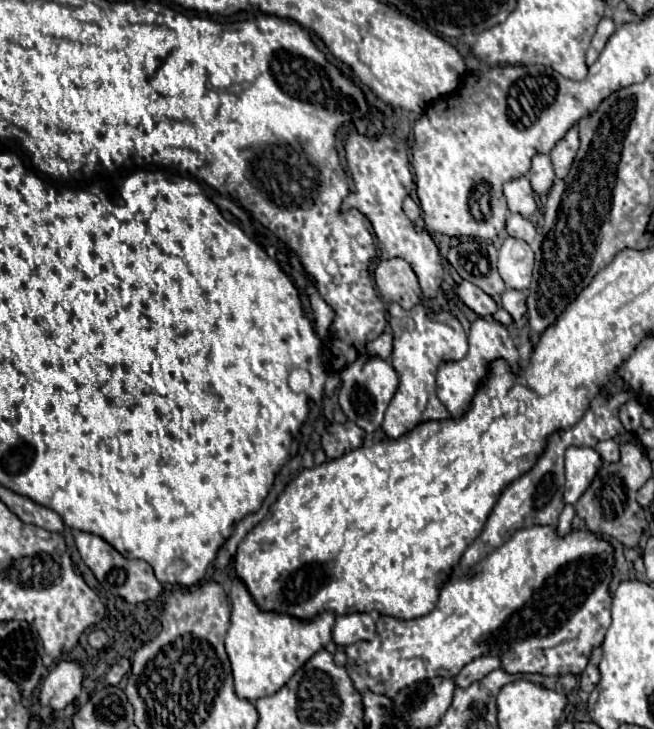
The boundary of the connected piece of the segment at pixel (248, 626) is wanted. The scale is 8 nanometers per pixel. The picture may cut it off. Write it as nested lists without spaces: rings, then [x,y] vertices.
[[[241,579],[231,581],[231,625],[225,635],[225,649],[235,677],[235,693],[243,699],[255,701],[259,697],[279,691],[313,653],[331,641],[335,613],[323,611],[313,619],[299,619],[287,613],[263,611],[251,597]]]

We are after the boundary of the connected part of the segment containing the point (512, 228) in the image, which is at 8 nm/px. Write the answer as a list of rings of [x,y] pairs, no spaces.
[[[511,213],[511,215],[507,217],[505,229],[507,229],[507,233],[509,233],[511,237],[517,237],[517,239],[527,241],[527,244],[535,250],[534,253],[541,250],[540,241],[537,241],[539,237],[537,237],[538,233],[535,231],[535,225],[533,225],[529,219],[525,219],[523,215]]]

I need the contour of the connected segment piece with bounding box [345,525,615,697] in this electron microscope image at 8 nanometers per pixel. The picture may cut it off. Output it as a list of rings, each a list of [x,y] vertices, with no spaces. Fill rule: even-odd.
[[[551,525],[519,529],[505,545],[477,563],[473,575],[449,579],[431,613],[417,619],[397,619],[389,615],[377,617],[375,639],[357,641],[345,647],[345,669],[361,693],[369,687],[369,691],[387,697],[393,697],[399,689],[405,689],[415,681],[427,679],[427,675],[429,679],[453,679],[463,665],[481,655],[499,657],[501,669],[507,673],[581,675],[589,663],[591,649],[603,643],[605,631],[611,623],[609,585],[613,579],[613,563],[613,545],[587,529],[573,529],[563,537],[559,537],[557,529]]]

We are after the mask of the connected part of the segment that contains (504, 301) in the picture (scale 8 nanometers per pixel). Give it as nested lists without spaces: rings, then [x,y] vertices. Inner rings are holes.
[[[505,289],[501,293],[501,307],[513,317],[513,321],[521,321],[521,317],[527,313],[525,293],[515,289]]]

